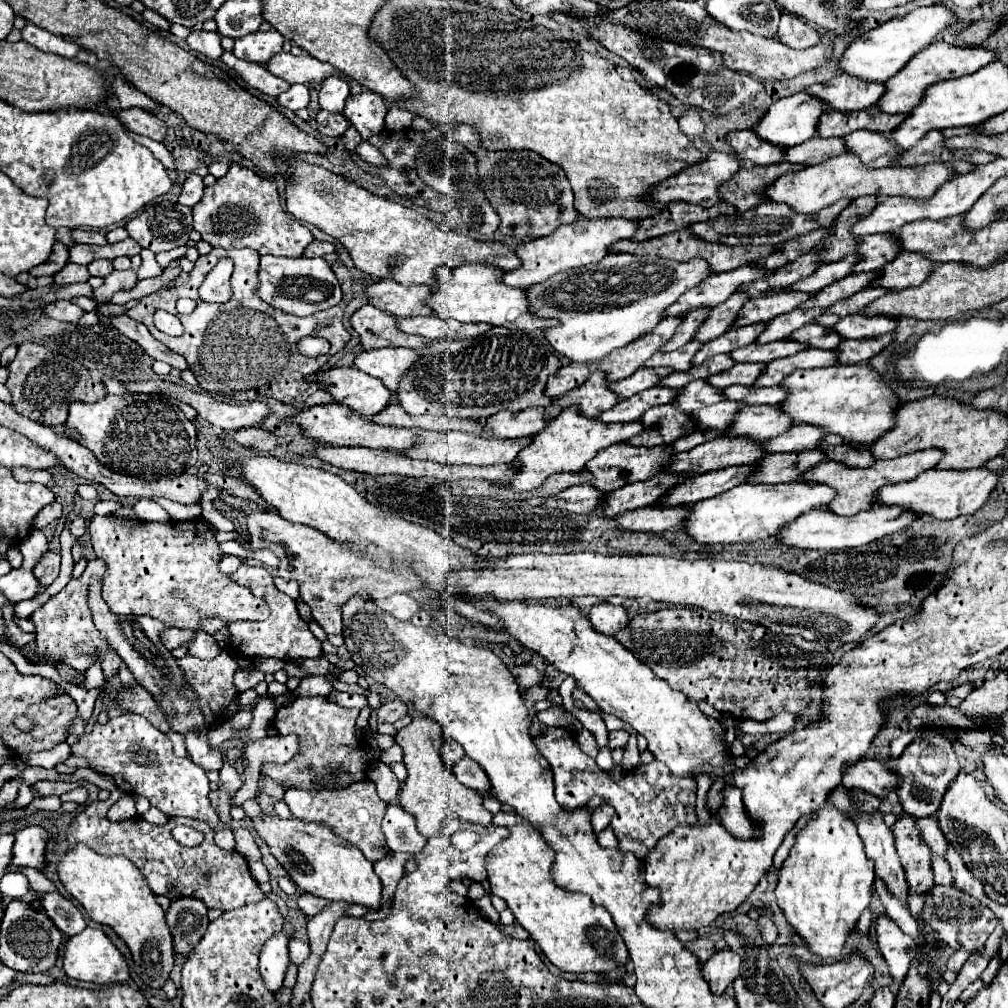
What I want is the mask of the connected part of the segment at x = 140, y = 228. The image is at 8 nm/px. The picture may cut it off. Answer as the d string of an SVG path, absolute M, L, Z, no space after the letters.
M151 201L127 225L127 233L145 249L153 253L169 251L187 245L191 227L191 207L169 201Z

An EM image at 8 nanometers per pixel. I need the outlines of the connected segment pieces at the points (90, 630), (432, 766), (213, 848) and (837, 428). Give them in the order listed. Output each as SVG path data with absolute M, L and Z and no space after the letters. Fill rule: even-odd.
M91 559L83 577L81 579L71 579L67 583L67 587L57 593L55 597L51 597L43 607L39 607L33 615L31 615L31 621L35 623L37 627L37 649L39 653L57 663L57 661L63 661L67 665L71 665L73 669L79 669L79 671L87 671L93 657L85 657L81 655L77 649L75 649L75 643L89 643L93 645L99 653L103 649L107 649L107 641L97 633L97 627L93 625L93 619L91 619L91 613L89 613L89 605L87 605L87 595L89 595L89 579L91 577L105 577L105 563L101 559Z
M417 717L407 727L397 731L395 741L403 747L405 753L405 767L407 767L407 779L401 789L399 801L401 807L411 813L417 821L417 831L423 837L437 837L441 835L443 821L449 815L457 815L459 819L467 823L477 825L491 825L493 815L483 807L483 797L461 785L457 777L453 777L453 771L441 761L441 745L443 745L443 729L435 719L429 717Z
M116 787L111 791L109 799L105 801L91 801L67 827L67 843L73 849L77 843L85 843L99 855L125 855L147 879L149 889L155 895L163 895L171 901L179 897L195 897L203 901L209 909L237 909L247 903L257 903L265 899L265 893L259 889L257 881L251 877L247 861L237 851L225 851L219 849L213 841L213 829L207 823L187 819L187 817L175 817L169 819L167 825L157 827L147 823L141 817L133 817L127 821L109 821L107 808L125 795ZM169 823L189 823L193 829L201 831L205 835L205 841L199 847L183 847L173 839L169 833Z
M833 365L821 369L797 369L789 373L779 387L787 391L787 397L779 403L781 411L787 413L793 423L805 423L821 427L827 433L841 435L853 447L869 445L881 433L893 427L893 413L899 405L893 389L867 365Z

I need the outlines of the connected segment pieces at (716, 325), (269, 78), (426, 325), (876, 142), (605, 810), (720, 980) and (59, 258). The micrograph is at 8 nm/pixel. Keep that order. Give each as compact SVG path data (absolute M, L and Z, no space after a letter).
M733 293L725 303L717 305L717 309L711 309L707 319L703 321L703 325L693 335L693 341L707 343L707 341L719 337L721 333L725 333L727 329L731 329L733 315L737 315L737 309L741 309L741 305L745 301L749 301L749 299L743 293Z
M227 51L223 53L221 61L223 61L229 69L233 69L247 85L251 85L253 89L257 89L257 91L261 91L261 93L265 93L265 95L277 97L277 95L281 95L285 89L289 89L289 83L287 83L287 81L275 77L275 75L269 73L263 65L249 65L247 61L241 61L241 59L237 59L233 53L227 53Z
M409 317L399 319L397 329L403 333L421 335L425 339L465 339L465 337L477 337L491 329L491 325L481 323L459 323L459 321L441 321L439 317Z
M855 131L843 137L845 149L861 159L865 167L879 169L889 167L895 159L899 149L881 133L869 133L869 131Z
M599 805L599 807L593 811L593 817L591 817L591 825L593 825L595 833L603 831L603 829L609 825L609 821L611 821L613 813L615 813L615 809L613 809L611 805Z
M723 949L711 955L711 959L703 965L703 977L709 983L711 991L721 995L739 975L741 969L741 957L731 951Z
M55 243L53 245L53 251L49 255L49 259L43 263L43 265L37 265L33 267L29 273L33 277L41 277L41 275L55 275L59 273L65 265L67 265L67 259L69 259L69 251L63 243Z

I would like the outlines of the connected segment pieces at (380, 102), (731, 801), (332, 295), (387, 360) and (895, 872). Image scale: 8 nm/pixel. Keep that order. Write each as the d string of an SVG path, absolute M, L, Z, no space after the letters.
M363 91L361 95L347 97L343 115L359 131L363 139L369 139L371 135L377 135L381 133L381 129L385 129L387 103L381 95Z
M725 787L723 809L719 811L723 825L739 839L749 839L757 835L757 825L747 817L741 801L741 791L735 787Z
M263 255L259 261L257 275L259 275L257 295L273 309L279 309L289 315L299 315L299 317L313 315L341 301L339 283L325 259L307 259L307 257L285 259L285 257Z
M373 349L357 353L353 365L363 373L381 379L389 391L397 391L401 373L405 373L413 361L417 361L413 349Z
M853 813L857 817L859 835L865 843L865 853L875 861L875 875L885 883L885 887L907 905L907 881L905 869L897 857L895 837L891 829L883 823L881 813L873 813L873 817L863 817L863 813Z

